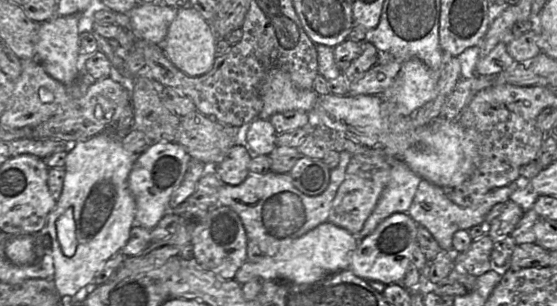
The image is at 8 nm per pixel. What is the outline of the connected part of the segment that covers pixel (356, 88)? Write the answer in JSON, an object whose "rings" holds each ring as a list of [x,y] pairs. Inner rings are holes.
{"rings":[[[379,52],[379,60],[360,79],[350,82],[348,96],[381,96],[394,82],[401,63]]]}

